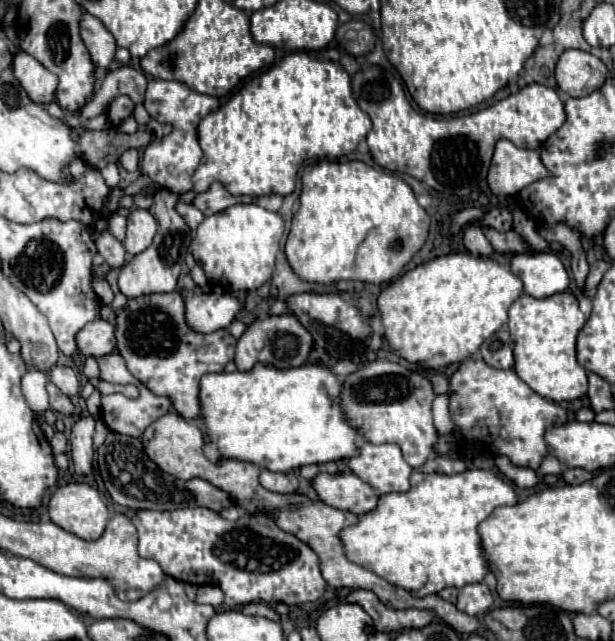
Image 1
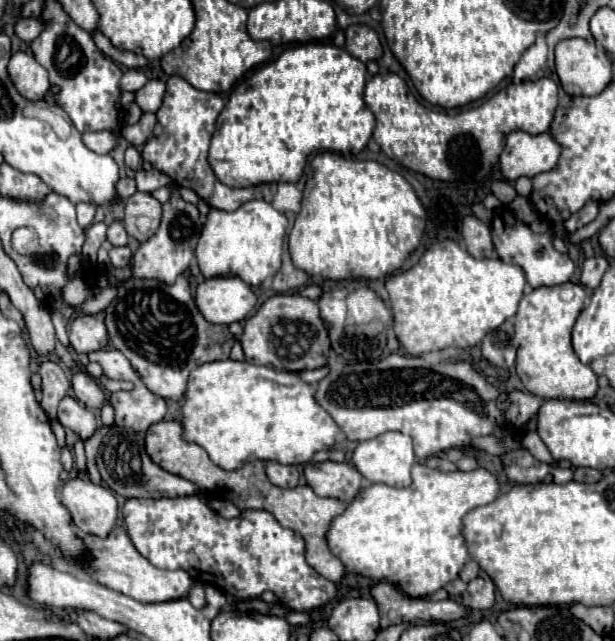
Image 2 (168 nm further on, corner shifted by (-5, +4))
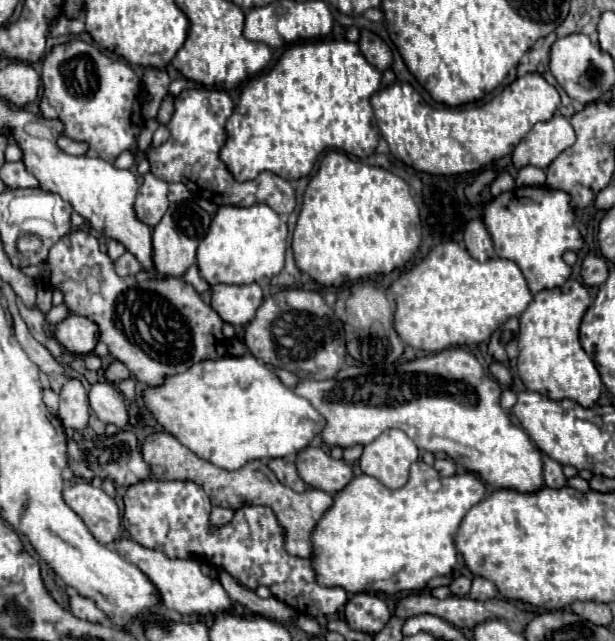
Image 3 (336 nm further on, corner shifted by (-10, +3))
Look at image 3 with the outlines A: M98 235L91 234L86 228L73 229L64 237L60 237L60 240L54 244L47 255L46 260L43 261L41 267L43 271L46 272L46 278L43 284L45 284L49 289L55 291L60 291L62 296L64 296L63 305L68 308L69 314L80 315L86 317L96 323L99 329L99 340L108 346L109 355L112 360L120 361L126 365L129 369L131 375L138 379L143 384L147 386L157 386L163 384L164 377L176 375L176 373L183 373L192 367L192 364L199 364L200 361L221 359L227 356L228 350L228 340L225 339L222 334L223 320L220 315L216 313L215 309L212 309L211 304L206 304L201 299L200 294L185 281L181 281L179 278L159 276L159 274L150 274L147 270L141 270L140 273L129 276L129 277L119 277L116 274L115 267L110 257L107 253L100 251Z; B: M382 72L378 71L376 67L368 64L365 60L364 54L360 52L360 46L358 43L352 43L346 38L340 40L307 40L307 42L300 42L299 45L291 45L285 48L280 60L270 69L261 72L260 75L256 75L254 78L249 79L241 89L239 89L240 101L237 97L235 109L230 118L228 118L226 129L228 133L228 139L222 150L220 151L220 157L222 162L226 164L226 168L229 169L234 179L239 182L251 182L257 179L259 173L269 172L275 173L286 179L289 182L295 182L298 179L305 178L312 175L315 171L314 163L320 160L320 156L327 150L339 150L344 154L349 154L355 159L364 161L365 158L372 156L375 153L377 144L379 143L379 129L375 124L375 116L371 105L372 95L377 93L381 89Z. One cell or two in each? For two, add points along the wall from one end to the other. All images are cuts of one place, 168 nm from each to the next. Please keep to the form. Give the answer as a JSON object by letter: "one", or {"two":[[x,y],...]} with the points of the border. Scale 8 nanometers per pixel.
{"A":"one","B":"one"}

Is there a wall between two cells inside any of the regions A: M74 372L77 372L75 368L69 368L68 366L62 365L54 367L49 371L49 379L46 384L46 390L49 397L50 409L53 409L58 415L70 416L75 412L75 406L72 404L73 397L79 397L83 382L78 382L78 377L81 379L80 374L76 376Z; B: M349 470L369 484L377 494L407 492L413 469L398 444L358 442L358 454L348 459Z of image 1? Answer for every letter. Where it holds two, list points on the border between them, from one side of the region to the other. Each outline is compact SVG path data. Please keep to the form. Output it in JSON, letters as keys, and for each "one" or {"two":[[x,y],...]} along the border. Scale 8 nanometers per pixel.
{"A":{"two":[[48,379],[60,390],[71,399]]},"B":"one"}

